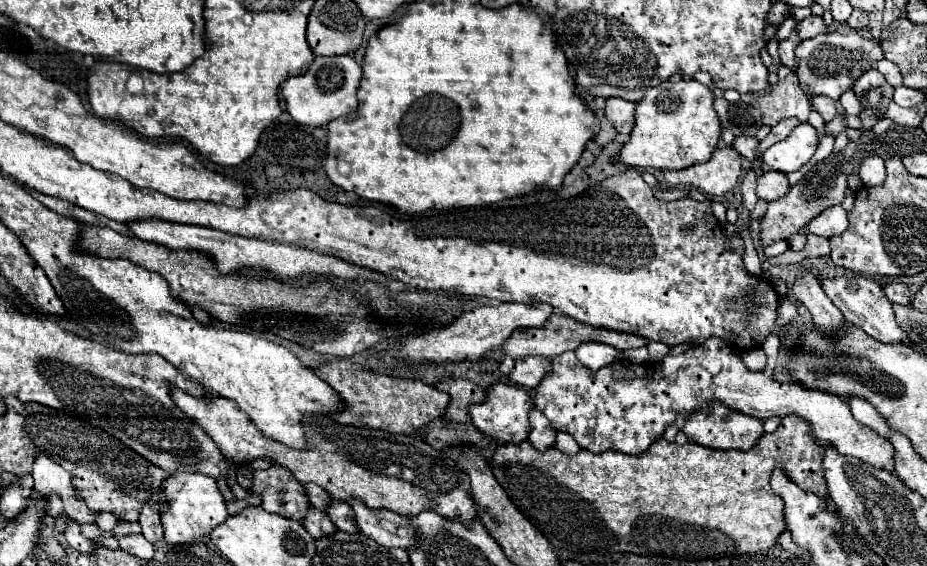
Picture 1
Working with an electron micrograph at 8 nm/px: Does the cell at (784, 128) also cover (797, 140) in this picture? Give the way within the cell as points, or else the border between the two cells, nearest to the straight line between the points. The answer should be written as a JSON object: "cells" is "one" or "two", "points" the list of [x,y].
{"cells":"two","points":[[765,167],[762,159],[764,151],[772,147],[774,143],[786,139],[801,122]]}

